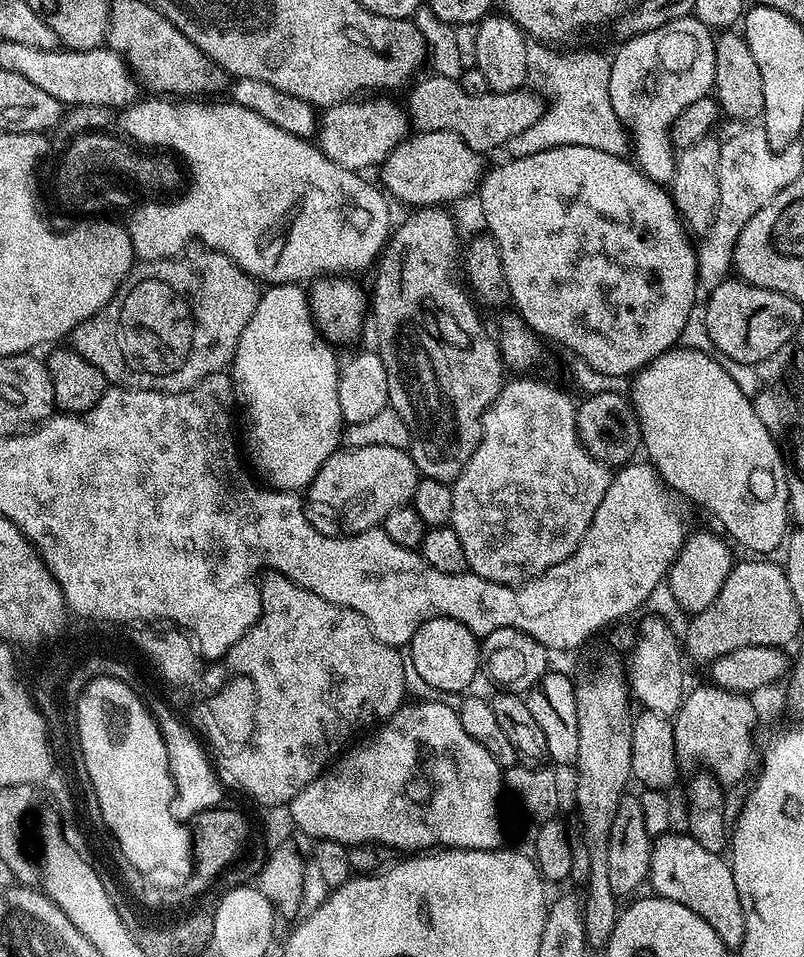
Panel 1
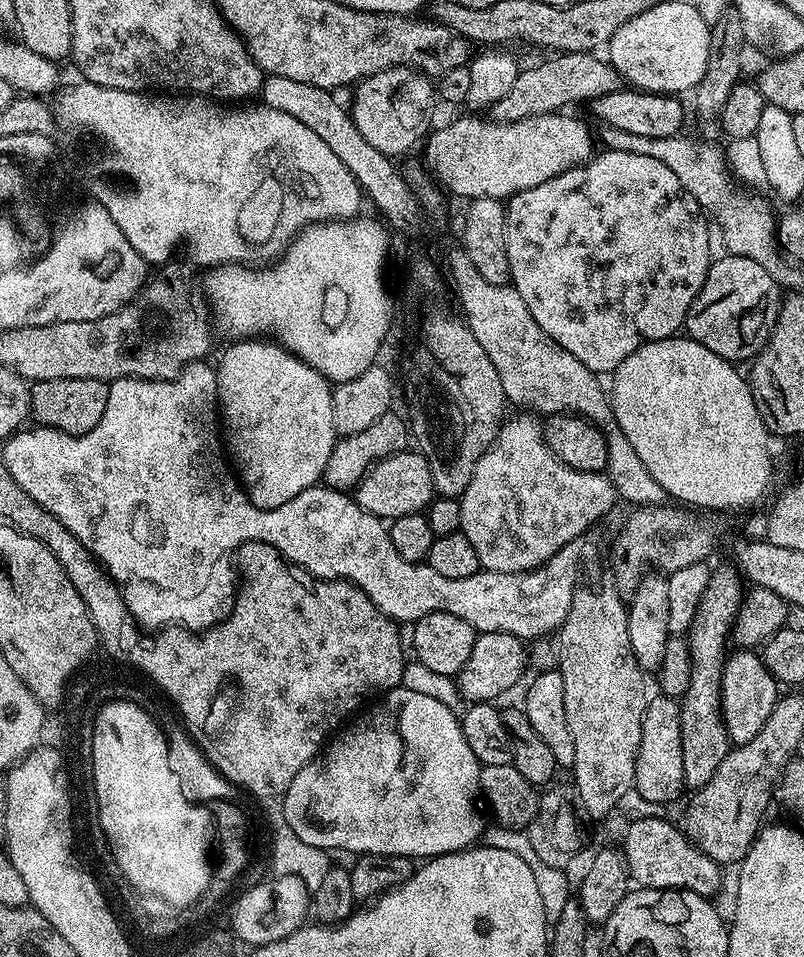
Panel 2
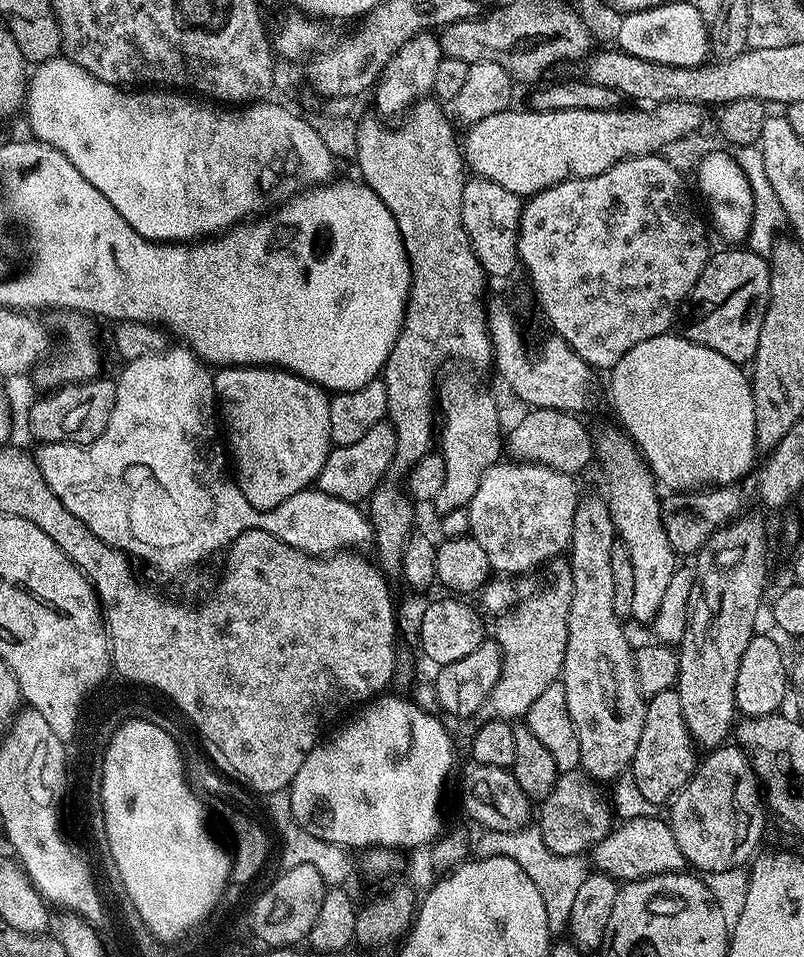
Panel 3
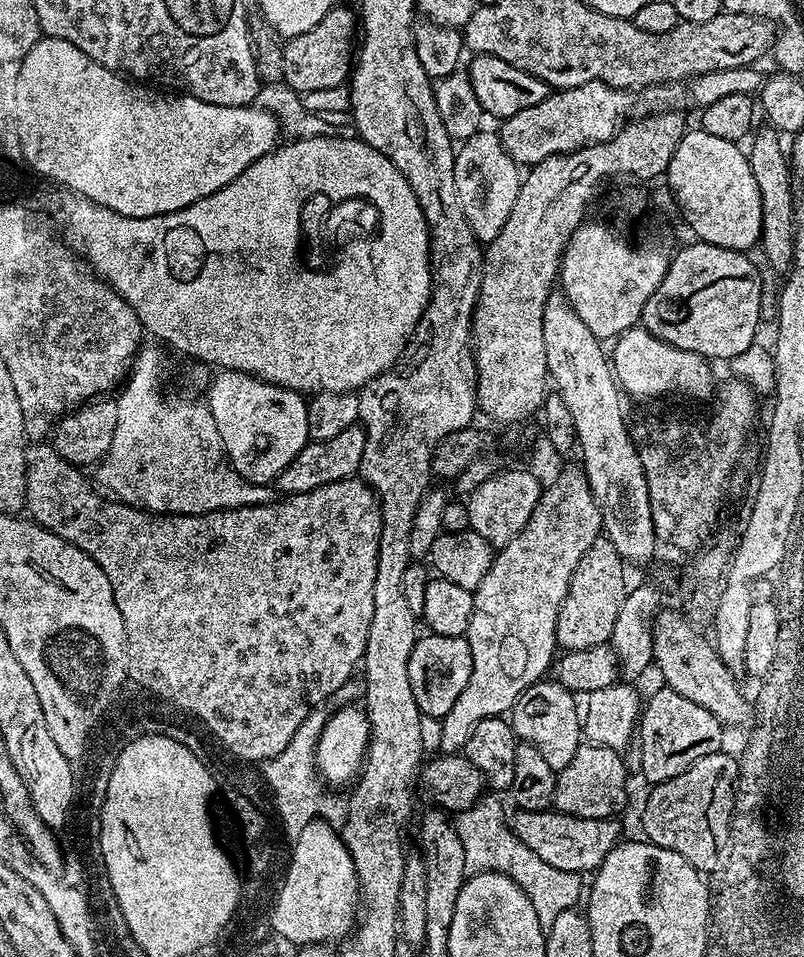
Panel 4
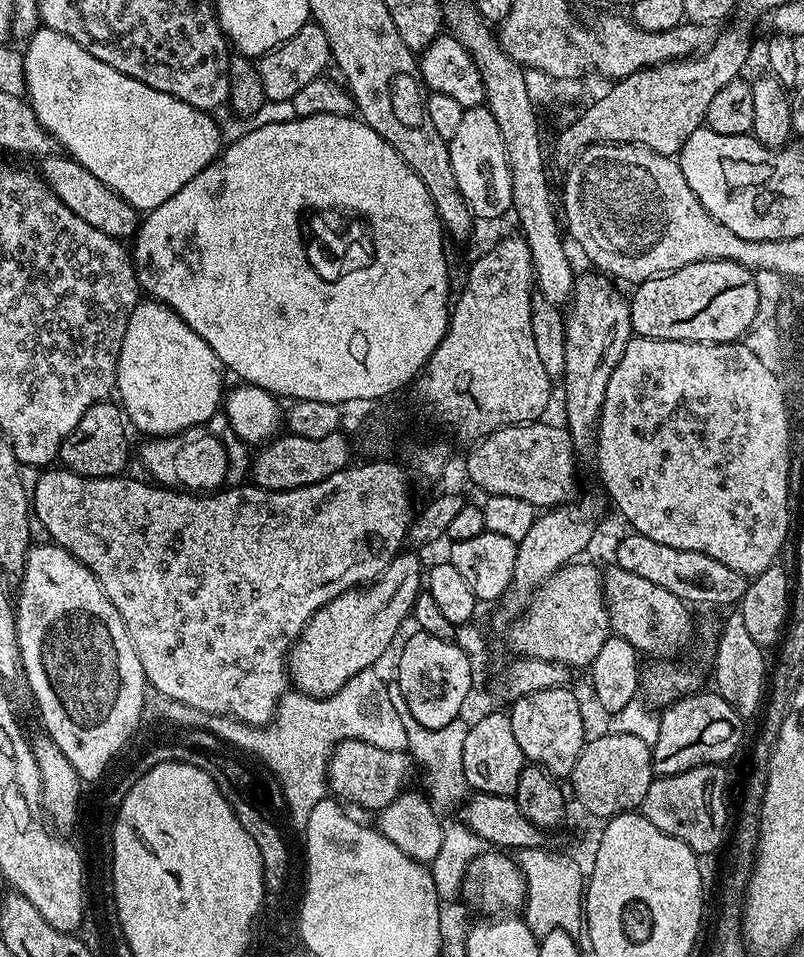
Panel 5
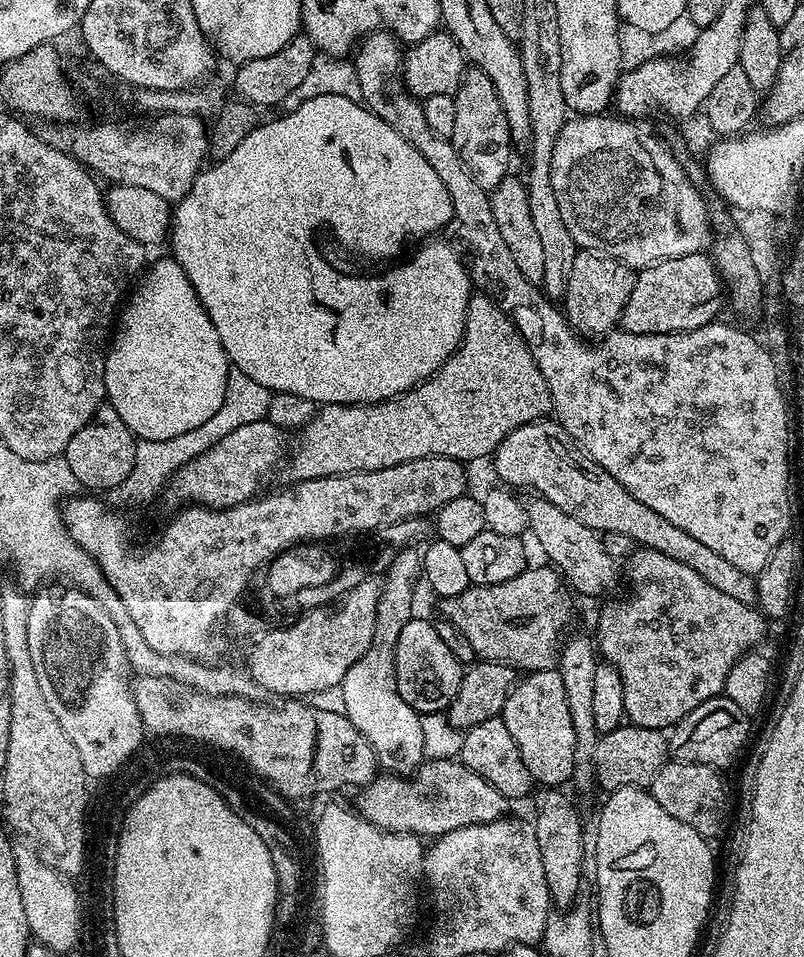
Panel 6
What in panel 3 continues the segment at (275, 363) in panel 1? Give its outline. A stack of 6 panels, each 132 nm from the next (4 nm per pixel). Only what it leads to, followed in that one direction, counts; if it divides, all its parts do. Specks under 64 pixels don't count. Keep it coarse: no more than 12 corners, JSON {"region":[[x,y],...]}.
{"region":[[224,366],[218,416],[246,502],[309,487],[334,447],[329,393]]}

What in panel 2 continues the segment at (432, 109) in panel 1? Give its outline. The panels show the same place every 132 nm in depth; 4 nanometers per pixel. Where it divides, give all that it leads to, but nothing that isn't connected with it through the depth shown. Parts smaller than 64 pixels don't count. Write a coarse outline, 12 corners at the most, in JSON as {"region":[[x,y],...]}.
{"region":[[591,52],[553,55],[514,78],[493,120],[521,120],[617,92]]}

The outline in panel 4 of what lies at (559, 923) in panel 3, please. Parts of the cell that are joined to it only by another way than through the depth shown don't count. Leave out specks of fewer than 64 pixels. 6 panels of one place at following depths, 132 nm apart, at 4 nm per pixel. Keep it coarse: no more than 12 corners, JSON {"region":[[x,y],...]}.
{"region":[[486,794],[454,823],[476,874],[500,872],[547,934],[581,899],[581,877],[518,838]]}

